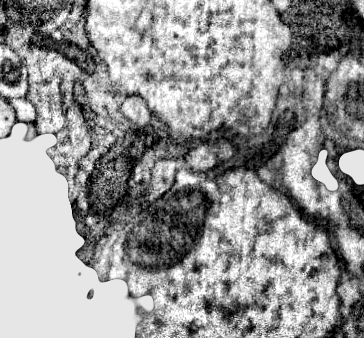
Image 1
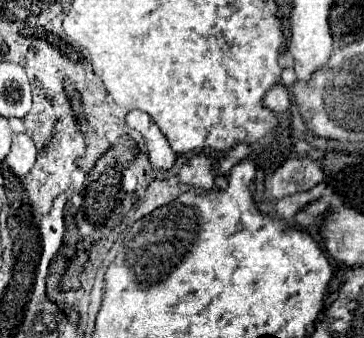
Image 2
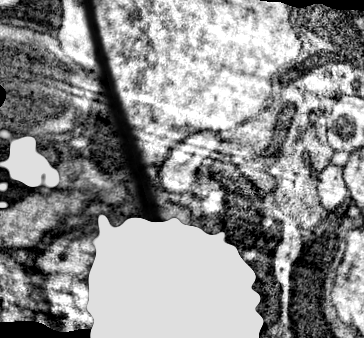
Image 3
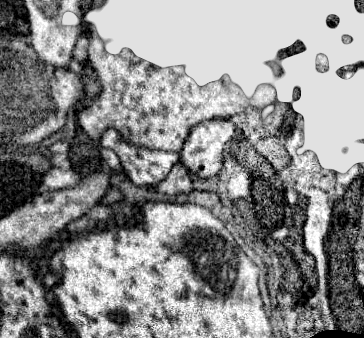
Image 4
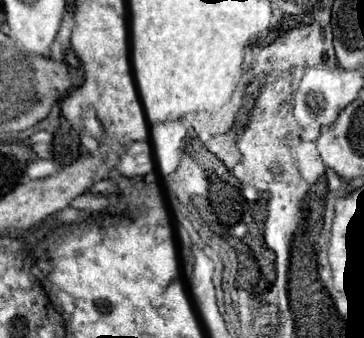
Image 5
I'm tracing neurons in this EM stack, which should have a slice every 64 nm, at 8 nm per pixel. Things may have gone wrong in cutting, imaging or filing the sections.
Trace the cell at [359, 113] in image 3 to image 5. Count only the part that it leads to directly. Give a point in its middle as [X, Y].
[323, 95]

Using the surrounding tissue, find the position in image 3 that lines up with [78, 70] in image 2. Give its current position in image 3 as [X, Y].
[279, 93]

